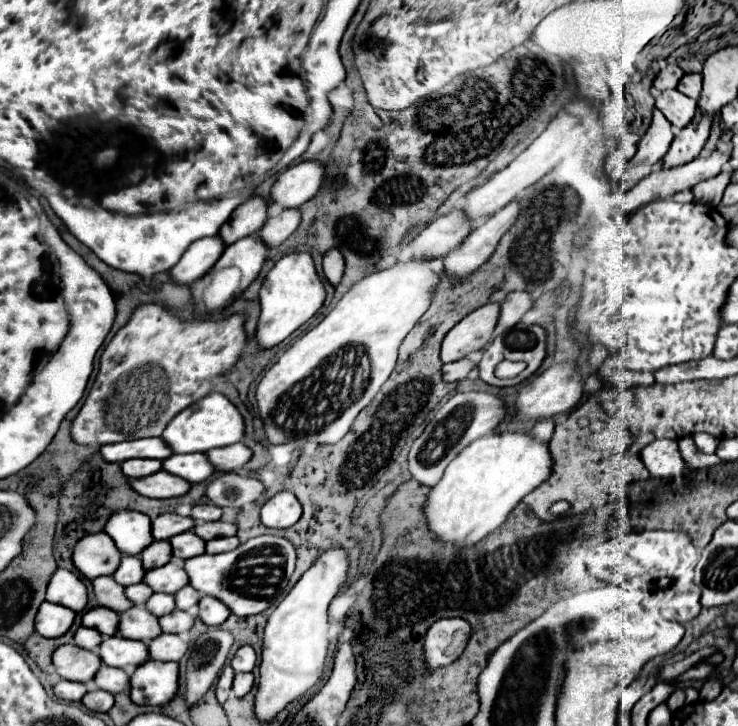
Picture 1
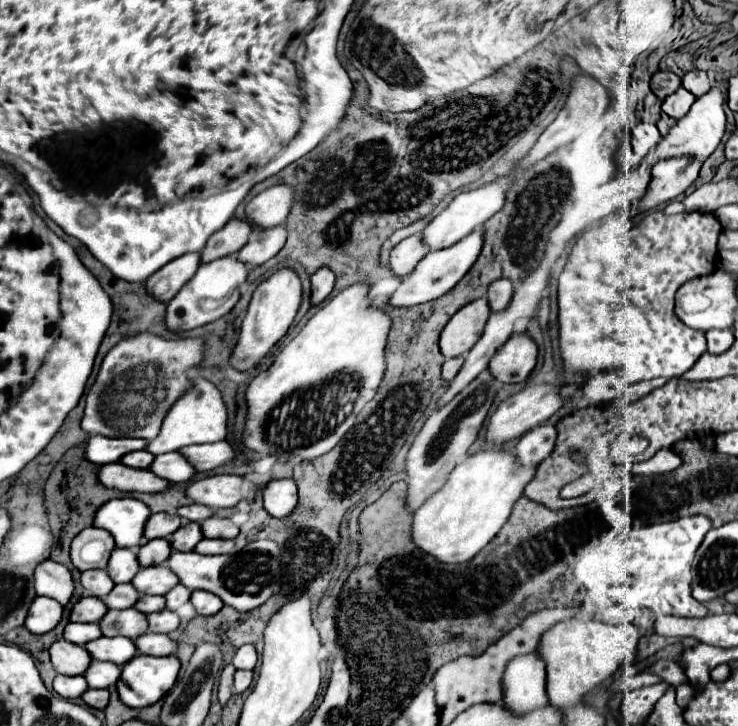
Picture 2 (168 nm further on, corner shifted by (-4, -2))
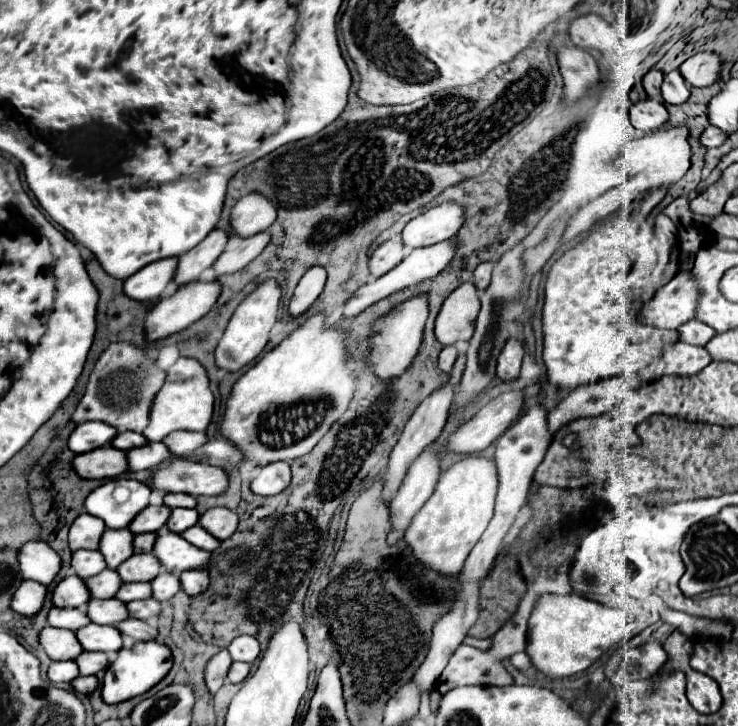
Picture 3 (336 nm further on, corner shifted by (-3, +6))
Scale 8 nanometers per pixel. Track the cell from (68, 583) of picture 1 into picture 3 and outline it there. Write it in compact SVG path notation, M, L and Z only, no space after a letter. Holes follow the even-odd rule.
M27 542L19 550L21 574L25 580L35 580L39 584L53 584L61 570L61 556L47 542Z

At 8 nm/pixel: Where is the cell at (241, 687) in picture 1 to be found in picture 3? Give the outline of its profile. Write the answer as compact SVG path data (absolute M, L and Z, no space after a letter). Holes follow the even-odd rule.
M233 662L227 678L229 678L229 682L239 684L239 682L243 682L249 676L249 670L251 670L251 664L247 664L247 662Z

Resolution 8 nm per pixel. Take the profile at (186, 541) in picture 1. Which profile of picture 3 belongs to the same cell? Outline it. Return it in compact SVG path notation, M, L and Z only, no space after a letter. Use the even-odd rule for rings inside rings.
M175 508L171 518L167 520L167 530L175 532L175 534L183 534L187 528L195 526L199 520L199 514L197 510L187 510L187 508Z

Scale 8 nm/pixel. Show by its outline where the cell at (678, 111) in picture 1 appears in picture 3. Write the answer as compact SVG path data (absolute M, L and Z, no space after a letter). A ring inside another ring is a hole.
M677 70L665 74L663 86L661 86L661 96L667 104L683 104L689 98L689 86L685 84L685 80L681 78L681 74Z

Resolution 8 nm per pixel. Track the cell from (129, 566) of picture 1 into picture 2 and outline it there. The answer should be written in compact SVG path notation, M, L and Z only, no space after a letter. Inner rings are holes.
M132 548L112 550L112 558L108 560L108 574L116 584L130 582L138 570L140 570L140 564L136 558L136 550Z

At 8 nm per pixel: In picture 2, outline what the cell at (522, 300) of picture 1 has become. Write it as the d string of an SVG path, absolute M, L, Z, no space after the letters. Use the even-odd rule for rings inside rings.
M500 278L496 282L488 284L488 304L492 310L504 310L512 298L512 282L506 278Z

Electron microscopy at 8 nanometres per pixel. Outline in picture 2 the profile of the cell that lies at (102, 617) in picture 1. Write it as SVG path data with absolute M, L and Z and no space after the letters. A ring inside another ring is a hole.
M84 596L72 606L70 622L98 622L106 612L108 612L108 608L104 606L104 602L100 598Z

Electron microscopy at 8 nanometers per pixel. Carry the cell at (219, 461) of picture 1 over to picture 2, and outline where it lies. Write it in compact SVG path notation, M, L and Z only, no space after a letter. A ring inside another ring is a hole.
M216 442L216 444L200 444L200 446L186 446L186 450L180 452L198 472L214 470L216 466L222 466L234 458L234 450L228 442Z

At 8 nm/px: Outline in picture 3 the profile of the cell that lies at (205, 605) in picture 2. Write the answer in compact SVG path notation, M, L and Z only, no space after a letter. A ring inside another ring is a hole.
M189 570L181 574L181 586L187 596L199 596L209 588L209 574L207 570Z

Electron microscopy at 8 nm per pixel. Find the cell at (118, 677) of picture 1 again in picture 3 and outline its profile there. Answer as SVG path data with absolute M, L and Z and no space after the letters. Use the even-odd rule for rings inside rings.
M81 652L75 662L81 676L93 676L109 666L109 656L105 652Z

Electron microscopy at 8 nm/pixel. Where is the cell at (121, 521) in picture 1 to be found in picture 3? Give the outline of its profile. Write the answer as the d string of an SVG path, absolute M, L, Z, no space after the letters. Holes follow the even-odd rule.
M109 480L97 490L93 490L87 500L85 508L91 516L97 516L105 522L111 530L129 528L133 518L149 506L151 490L137 480Z

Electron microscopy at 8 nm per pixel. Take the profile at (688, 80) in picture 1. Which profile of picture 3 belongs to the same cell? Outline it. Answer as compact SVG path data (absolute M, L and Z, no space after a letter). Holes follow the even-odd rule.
M699 52L691 58L687 58L679 72L683 74L683 78L691 84L691 86L711 86L713 82L717 82L721 76L721 60L719 56L715 56L713 52Z

